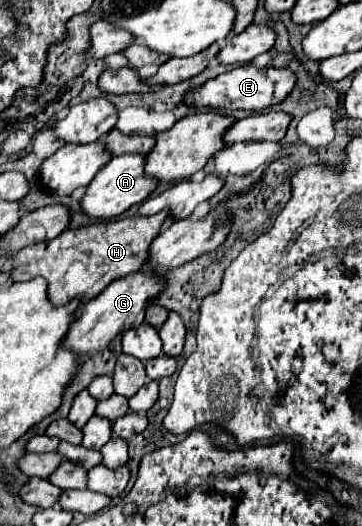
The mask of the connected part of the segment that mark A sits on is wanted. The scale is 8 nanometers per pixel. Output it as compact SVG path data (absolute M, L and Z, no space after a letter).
M128 153L128 155L112 157L112 161L106 167L102 167L102 171L88 185L88 191L82 197L82 211L96 219L112 219L122 215L132 205L146 201L160 181L156 177L146 175L144 165L146 165L146 155Z

